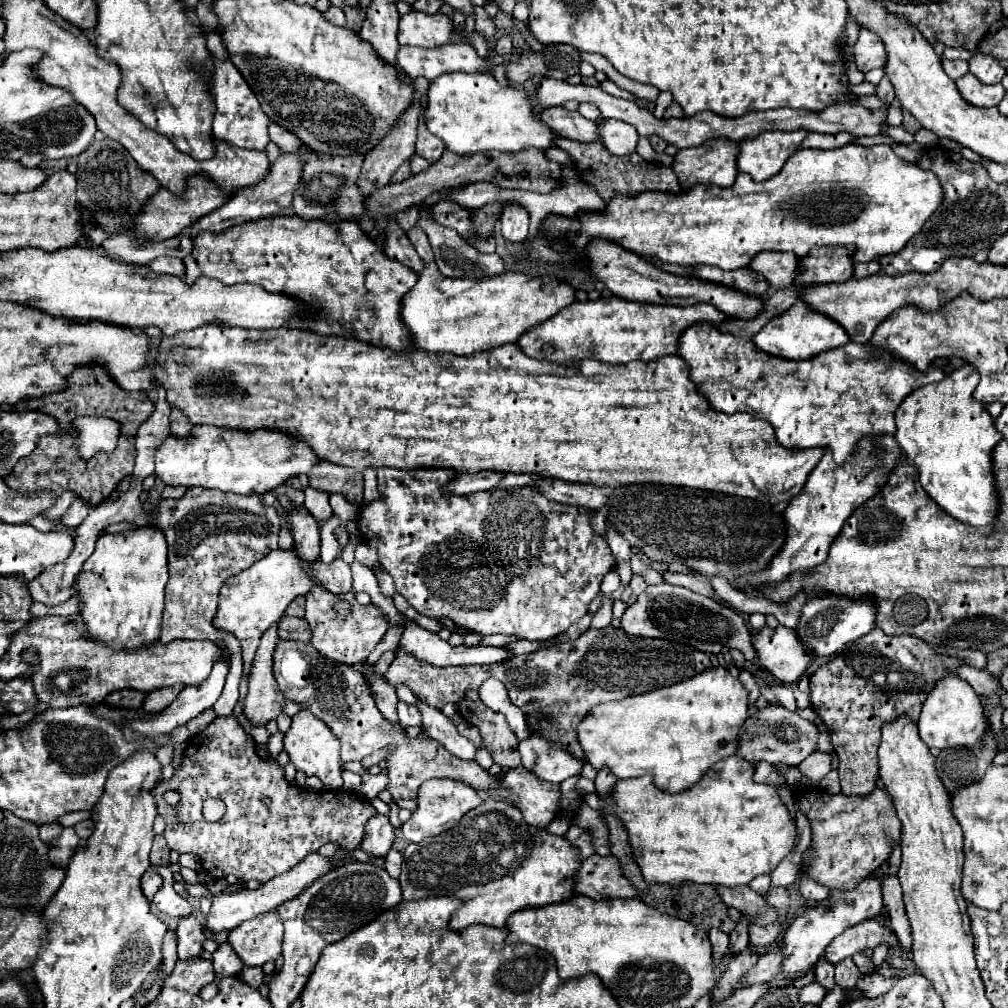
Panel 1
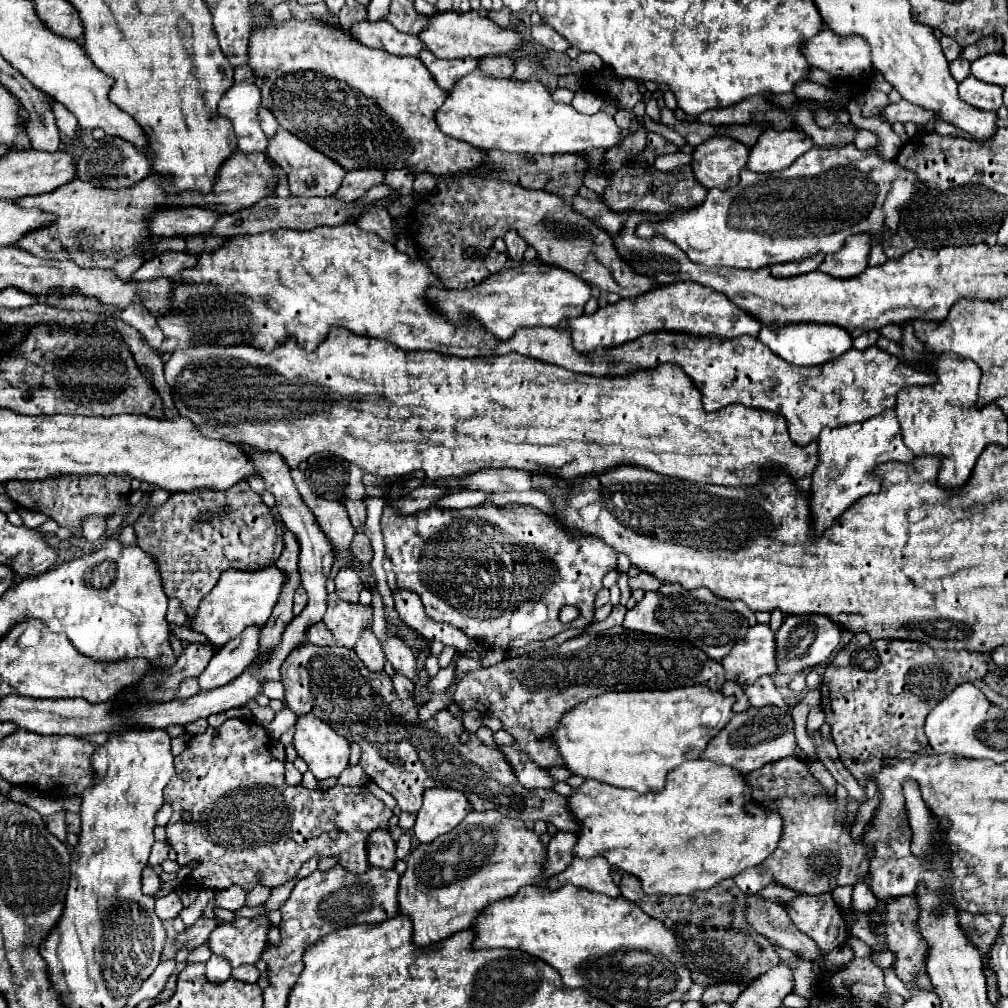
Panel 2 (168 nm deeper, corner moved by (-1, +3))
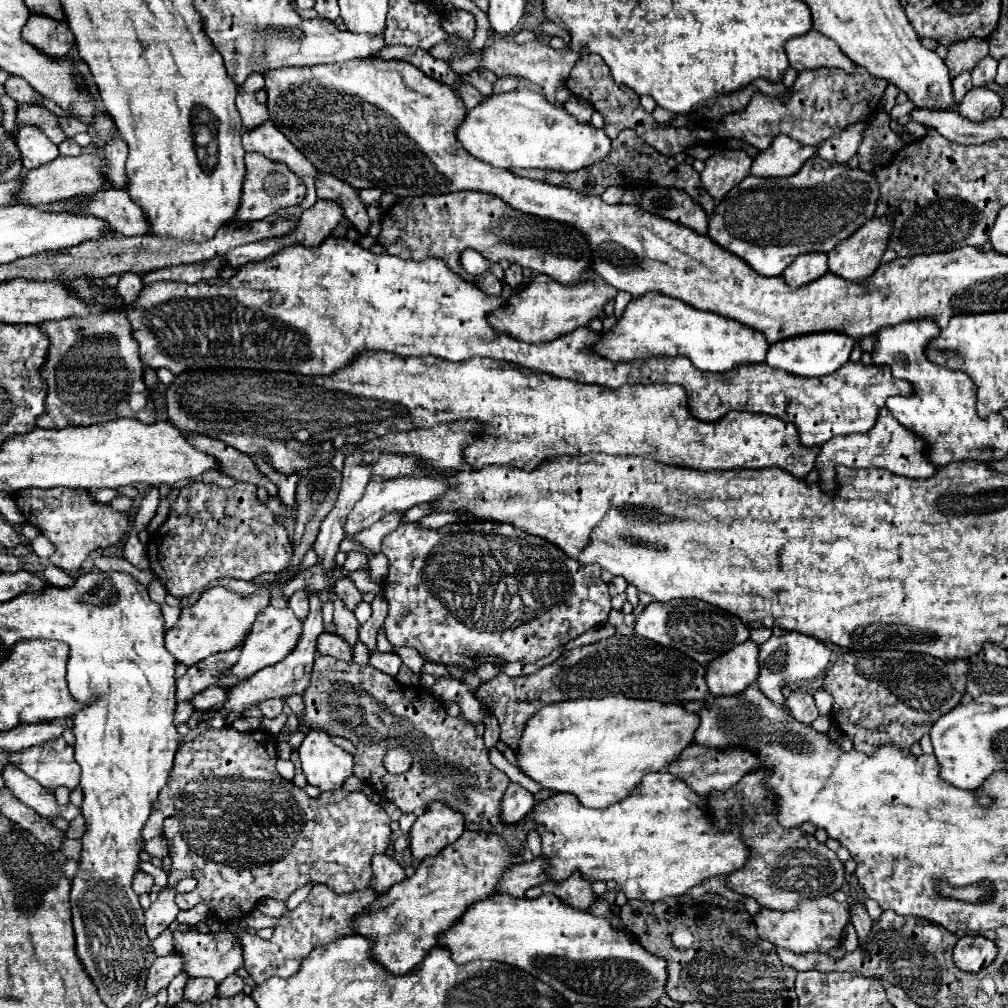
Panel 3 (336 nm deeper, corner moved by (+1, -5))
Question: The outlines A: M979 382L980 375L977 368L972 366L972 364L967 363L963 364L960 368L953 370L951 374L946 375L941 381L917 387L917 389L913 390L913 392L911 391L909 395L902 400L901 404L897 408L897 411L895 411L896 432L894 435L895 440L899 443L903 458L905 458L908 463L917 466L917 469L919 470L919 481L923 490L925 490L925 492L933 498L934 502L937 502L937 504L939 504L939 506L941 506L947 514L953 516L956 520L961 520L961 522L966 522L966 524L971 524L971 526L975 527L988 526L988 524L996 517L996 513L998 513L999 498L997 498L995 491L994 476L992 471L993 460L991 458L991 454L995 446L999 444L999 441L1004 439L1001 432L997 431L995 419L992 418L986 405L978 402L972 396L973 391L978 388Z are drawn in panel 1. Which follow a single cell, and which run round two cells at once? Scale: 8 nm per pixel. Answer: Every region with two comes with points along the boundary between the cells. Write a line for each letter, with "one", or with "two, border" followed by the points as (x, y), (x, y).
A: one

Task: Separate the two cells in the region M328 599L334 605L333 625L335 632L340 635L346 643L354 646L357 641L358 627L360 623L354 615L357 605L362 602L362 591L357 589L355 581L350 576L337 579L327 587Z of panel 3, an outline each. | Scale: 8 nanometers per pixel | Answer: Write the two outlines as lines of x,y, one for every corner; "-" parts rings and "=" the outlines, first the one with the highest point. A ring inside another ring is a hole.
345,576
337,579
333,583
334,591
336,596
343,601
343,605
353,611
356,609
357,605
362,602
362,591
357,589
355,581
350,578
350,576
=
330,583
327,589
328,599
330,599
334,605
333,625
335,626
335,632
337,635
340,635
346,643
354,646
356,642
359,641
357,631
361,624
358,623
353,611
347,609
347,607
343,605
343,601
336,596
333,583

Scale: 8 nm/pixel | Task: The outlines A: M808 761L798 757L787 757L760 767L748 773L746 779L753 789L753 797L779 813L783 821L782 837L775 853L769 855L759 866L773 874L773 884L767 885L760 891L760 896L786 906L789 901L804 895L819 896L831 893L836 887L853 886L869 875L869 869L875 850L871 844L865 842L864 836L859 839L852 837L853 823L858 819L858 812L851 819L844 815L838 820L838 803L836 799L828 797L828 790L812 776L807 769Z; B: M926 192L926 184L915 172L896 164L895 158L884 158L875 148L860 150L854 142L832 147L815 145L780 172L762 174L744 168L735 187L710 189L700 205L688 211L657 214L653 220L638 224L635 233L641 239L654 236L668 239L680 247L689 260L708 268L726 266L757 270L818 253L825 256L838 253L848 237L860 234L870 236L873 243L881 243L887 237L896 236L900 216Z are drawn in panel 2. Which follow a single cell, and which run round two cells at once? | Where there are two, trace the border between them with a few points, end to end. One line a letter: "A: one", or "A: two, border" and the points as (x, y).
A: two, border (774, 883), (782, 884), (794, 891), (803, 893)
B: one

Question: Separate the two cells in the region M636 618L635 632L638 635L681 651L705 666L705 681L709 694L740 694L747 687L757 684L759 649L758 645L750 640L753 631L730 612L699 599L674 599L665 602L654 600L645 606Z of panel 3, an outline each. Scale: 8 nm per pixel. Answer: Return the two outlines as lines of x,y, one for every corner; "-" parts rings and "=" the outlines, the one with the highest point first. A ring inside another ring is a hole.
674,599
665,602
654,600
636,618
635,632
638,635
681,651
703,666
736,645
746,642
753,635
753,631
747,628
747,624
739,621
738,617
699,599
=
749,639
707,662
705,681
709,694
740,694
747,687
755,686
759,675
758,655
758,645

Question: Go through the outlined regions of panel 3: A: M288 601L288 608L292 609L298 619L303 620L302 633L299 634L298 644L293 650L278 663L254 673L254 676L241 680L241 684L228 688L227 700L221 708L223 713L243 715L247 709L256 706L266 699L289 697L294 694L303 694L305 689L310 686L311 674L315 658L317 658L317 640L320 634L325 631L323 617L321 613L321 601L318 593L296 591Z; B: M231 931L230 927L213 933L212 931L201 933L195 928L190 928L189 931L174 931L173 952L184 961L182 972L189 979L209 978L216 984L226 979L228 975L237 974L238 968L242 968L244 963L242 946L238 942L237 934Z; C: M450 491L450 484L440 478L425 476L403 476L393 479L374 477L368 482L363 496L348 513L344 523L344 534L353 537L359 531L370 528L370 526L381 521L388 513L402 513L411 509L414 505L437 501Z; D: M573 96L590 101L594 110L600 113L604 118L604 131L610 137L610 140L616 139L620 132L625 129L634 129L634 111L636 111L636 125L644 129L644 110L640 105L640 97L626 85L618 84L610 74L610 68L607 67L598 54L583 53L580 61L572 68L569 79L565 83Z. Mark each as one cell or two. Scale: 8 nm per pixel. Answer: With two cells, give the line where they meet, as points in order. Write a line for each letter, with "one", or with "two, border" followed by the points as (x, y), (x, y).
A: two, border (309, 592), (309, 608), (303, 620)
B: one
C: one
D: one

